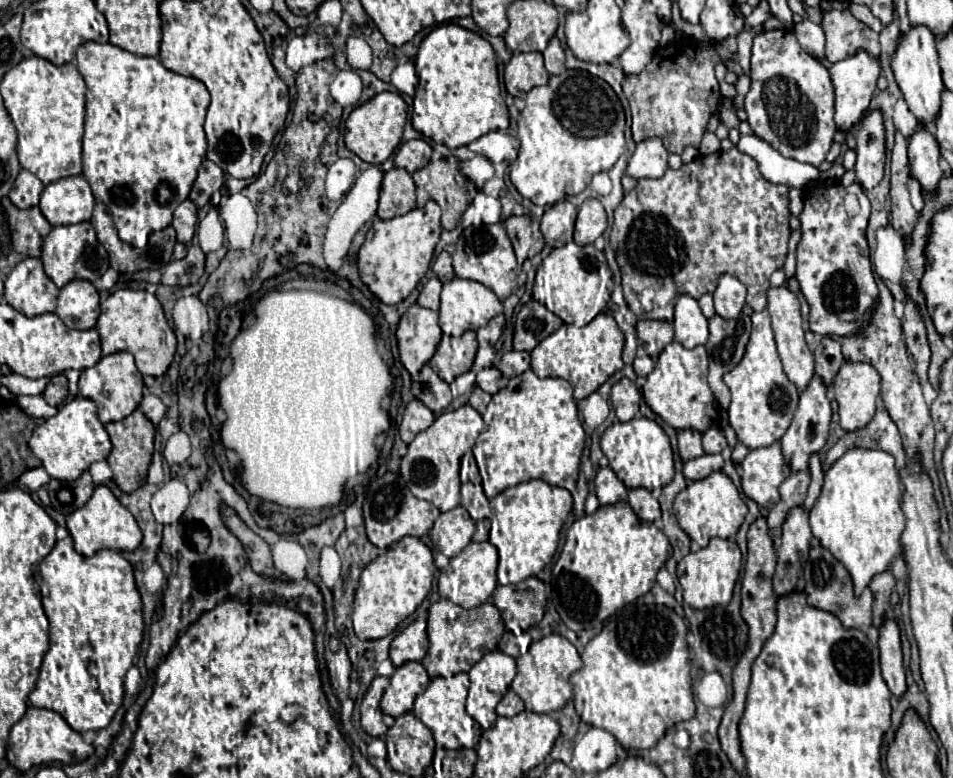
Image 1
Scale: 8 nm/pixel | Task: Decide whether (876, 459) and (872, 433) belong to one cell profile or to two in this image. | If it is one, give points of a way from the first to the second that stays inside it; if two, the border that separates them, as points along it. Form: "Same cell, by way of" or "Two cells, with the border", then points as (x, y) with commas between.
Two cells, with the border (824, 470), (829, 469), (847, 450), (851, 450), (851, 448), (868, 448), (871, 450), (884, 450), (891, 454), (898, 471)

